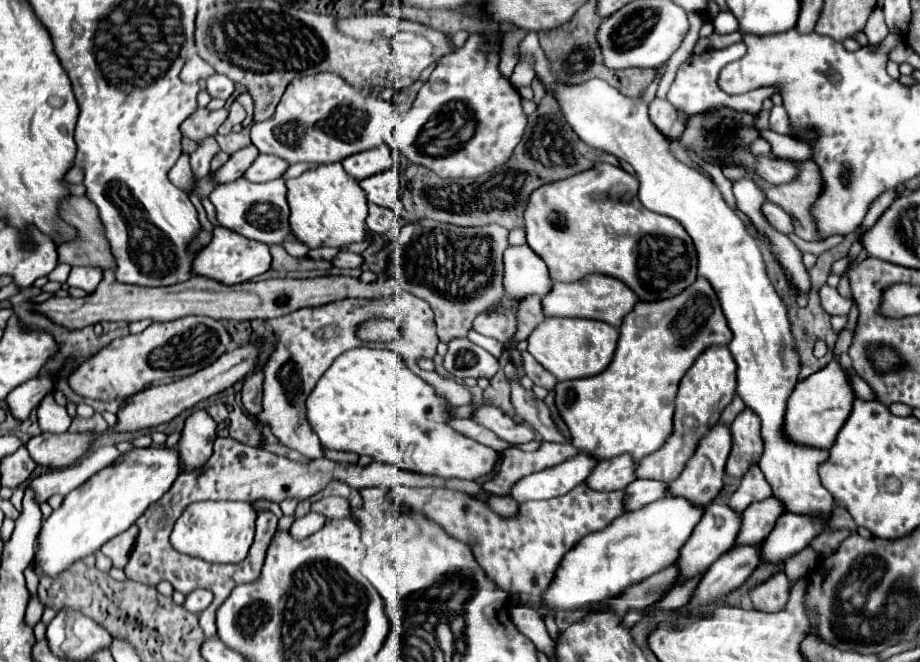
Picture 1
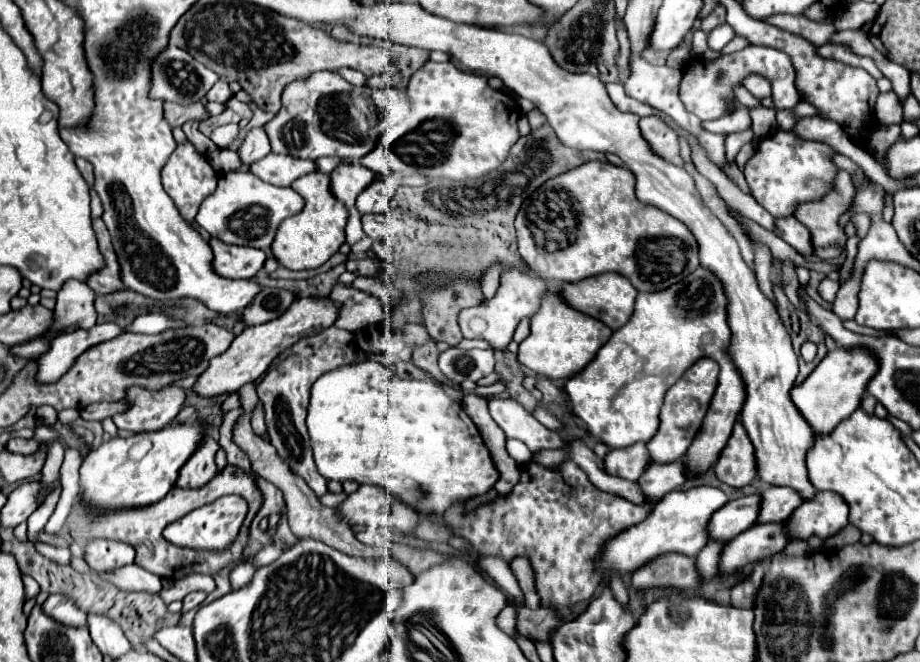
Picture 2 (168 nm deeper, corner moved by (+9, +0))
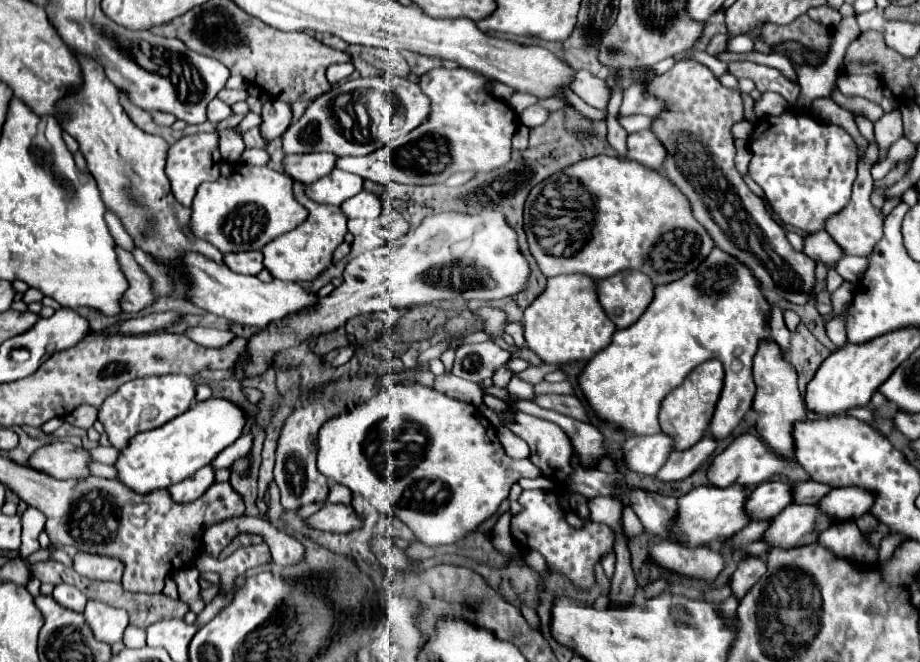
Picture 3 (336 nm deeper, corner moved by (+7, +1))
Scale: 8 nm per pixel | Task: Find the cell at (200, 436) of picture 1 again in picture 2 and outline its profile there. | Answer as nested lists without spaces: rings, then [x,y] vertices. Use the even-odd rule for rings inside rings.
[[[204,437],[198,451],[182,467],[176,485],[182,489],[200,489],[208,481],[212,481],[212,477],[218,473],[216,463],[214,463],[218,449],[220,445],[212,437]]]

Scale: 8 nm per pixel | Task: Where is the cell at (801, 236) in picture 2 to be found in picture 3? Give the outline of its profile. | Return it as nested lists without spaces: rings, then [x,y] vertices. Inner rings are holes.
[[[826,230],[812,232],[804,238],[804,254],[810,256],[814,262],[824,262],[824,264],[834,264],[844,256]]]

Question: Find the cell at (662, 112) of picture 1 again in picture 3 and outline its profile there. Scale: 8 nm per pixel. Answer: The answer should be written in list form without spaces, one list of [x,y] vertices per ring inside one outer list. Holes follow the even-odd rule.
[[[640,130],[628,136],[628,158],[644,164],[650,170],[664,172],[666,148],[652,130]]]

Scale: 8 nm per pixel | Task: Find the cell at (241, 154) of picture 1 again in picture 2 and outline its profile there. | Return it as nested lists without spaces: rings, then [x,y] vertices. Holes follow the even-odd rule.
[[[264,127],[250,129],[244,143],[242,143],[242,147],[238,149],[238,153],[240,153],[240,159],[246,167],[252,165],[254,161],[266,157],[270,153],[270,139],[266,137]]]

